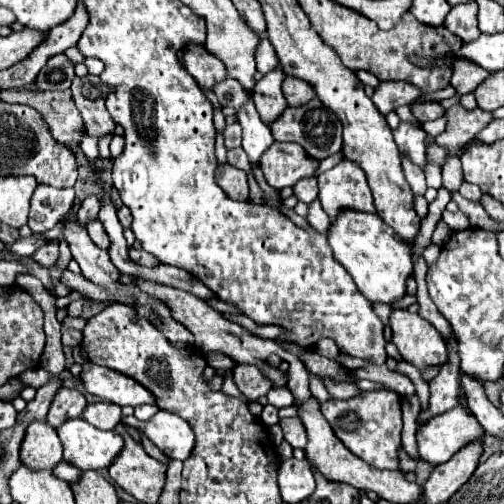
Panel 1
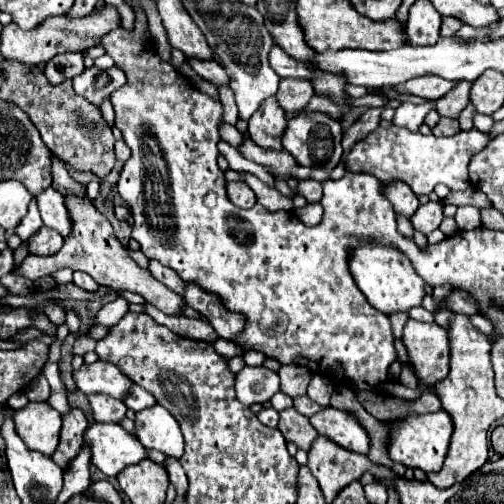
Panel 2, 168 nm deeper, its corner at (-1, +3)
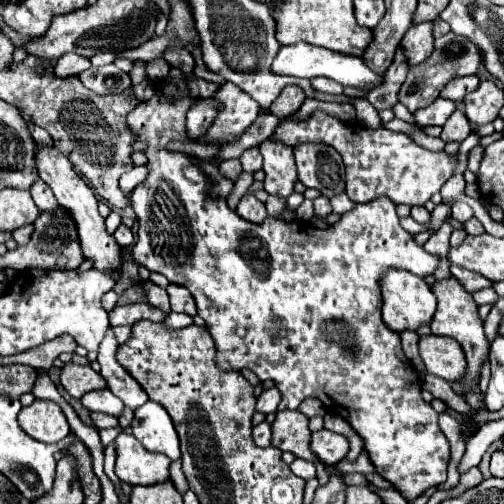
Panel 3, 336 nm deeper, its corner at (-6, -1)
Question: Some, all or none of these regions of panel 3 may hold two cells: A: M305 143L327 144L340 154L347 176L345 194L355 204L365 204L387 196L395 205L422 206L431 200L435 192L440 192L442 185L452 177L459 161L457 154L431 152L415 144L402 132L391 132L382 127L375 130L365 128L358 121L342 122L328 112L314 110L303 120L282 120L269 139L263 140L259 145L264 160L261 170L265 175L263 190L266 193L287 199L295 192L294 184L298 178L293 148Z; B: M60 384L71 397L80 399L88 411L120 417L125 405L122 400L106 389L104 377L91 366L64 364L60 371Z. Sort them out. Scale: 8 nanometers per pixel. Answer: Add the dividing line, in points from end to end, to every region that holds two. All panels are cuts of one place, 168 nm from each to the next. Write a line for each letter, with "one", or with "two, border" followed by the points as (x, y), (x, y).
A: two, border (270, 137), (281, 141), (292, 149)
B: two, border (105, 388), (88, 391), (78, 398)

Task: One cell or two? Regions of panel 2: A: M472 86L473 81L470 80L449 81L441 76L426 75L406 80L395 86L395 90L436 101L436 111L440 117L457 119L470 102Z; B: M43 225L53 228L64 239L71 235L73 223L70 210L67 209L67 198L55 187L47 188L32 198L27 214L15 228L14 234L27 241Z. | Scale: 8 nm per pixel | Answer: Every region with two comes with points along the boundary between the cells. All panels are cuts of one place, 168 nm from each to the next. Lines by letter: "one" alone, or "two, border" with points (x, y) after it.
A: two, border (455, 81), (454, 86), (449, 91), (435, 100)
B: two, border (36, 197), (35, 204), (38, 207), (40, 218), (44, 224)

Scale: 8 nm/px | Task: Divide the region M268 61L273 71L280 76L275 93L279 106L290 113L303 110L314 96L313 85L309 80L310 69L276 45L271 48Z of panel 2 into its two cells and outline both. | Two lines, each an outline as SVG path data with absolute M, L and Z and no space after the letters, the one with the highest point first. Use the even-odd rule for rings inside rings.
M274 45L269 52L269 65L273 68L280 79L282 78L299 78L310 79L310 69L306 65L294 60L280 48Z
M282 78L275 97L285 112L303 110L314 96L313 85L308 79Z

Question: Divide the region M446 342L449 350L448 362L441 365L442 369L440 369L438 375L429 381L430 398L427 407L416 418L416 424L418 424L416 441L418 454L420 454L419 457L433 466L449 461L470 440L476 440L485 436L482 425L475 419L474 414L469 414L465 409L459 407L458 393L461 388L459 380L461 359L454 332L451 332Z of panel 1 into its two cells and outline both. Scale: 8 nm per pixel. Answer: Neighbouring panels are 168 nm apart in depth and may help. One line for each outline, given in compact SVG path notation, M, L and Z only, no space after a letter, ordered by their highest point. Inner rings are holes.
M454 332L446 340L449 358L446 364L441 365L438 375L429 381L430 398L426 409L423 409L416 418L418 429L426 425L431 417L440 415L459 406L458 393L461 388L459 377L461 375L461 359L458 353L458 342Z
M454 407L431 417L426 425L416 430L420 459L437 466L449 461L470 440L483 438L482 425L462 407Z

